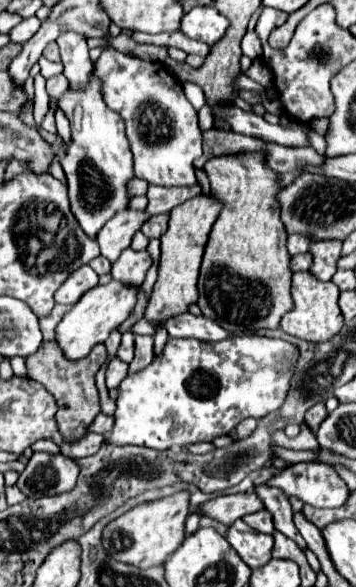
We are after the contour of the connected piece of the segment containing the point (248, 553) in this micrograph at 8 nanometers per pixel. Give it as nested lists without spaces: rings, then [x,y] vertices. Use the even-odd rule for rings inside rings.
[[[243,519],[235,521],[229,527],[227,541],[231,547],[239,553],[239,557],[251,567],[263,567],[265,563],[271,561],[271,549],[273,549],[273,537],[265,533],[253,531]]]

